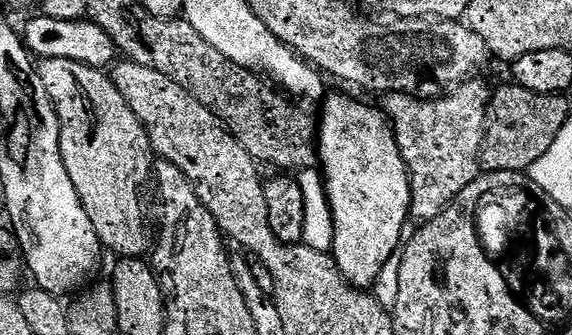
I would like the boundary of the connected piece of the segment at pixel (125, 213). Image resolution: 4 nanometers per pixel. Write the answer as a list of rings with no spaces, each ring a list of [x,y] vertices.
[[[44,59],[36,66],[36,71],[43,79],[43,87],[47,87],[47,95],[61,124],[63,167],[67,167],[67,175],[71,175],[71,183],[75,183],[75,191],[83,203],[83,211],[87,211],[87,219],[91,219],[95,235],[108,252],[110,249],[118,253],[118,258],[144,258],[151,249],[151,237],[149,241],[145,221],[141,218],[141,184],[151,177],[149,132],[102,70],[71,59]]]

